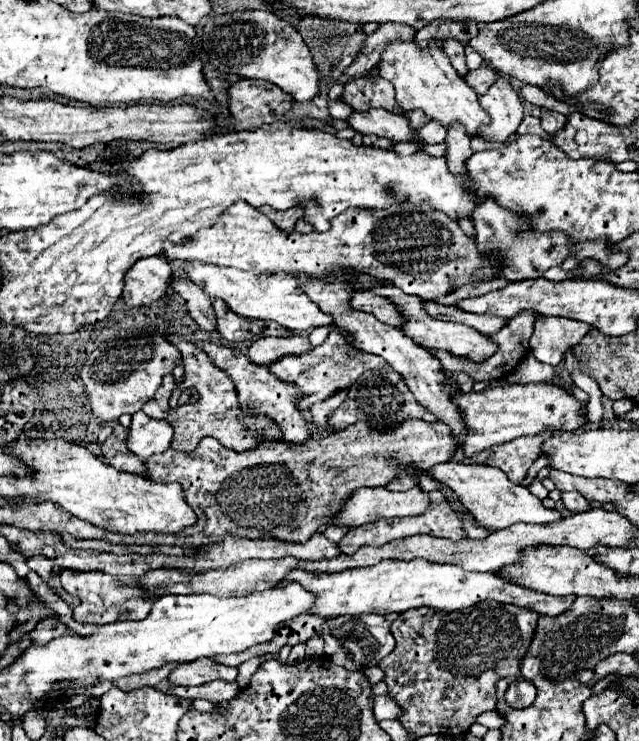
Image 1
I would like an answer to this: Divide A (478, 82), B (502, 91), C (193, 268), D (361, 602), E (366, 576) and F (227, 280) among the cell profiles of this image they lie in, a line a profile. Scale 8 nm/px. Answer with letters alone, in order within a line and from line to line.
A
B
C F
D E

